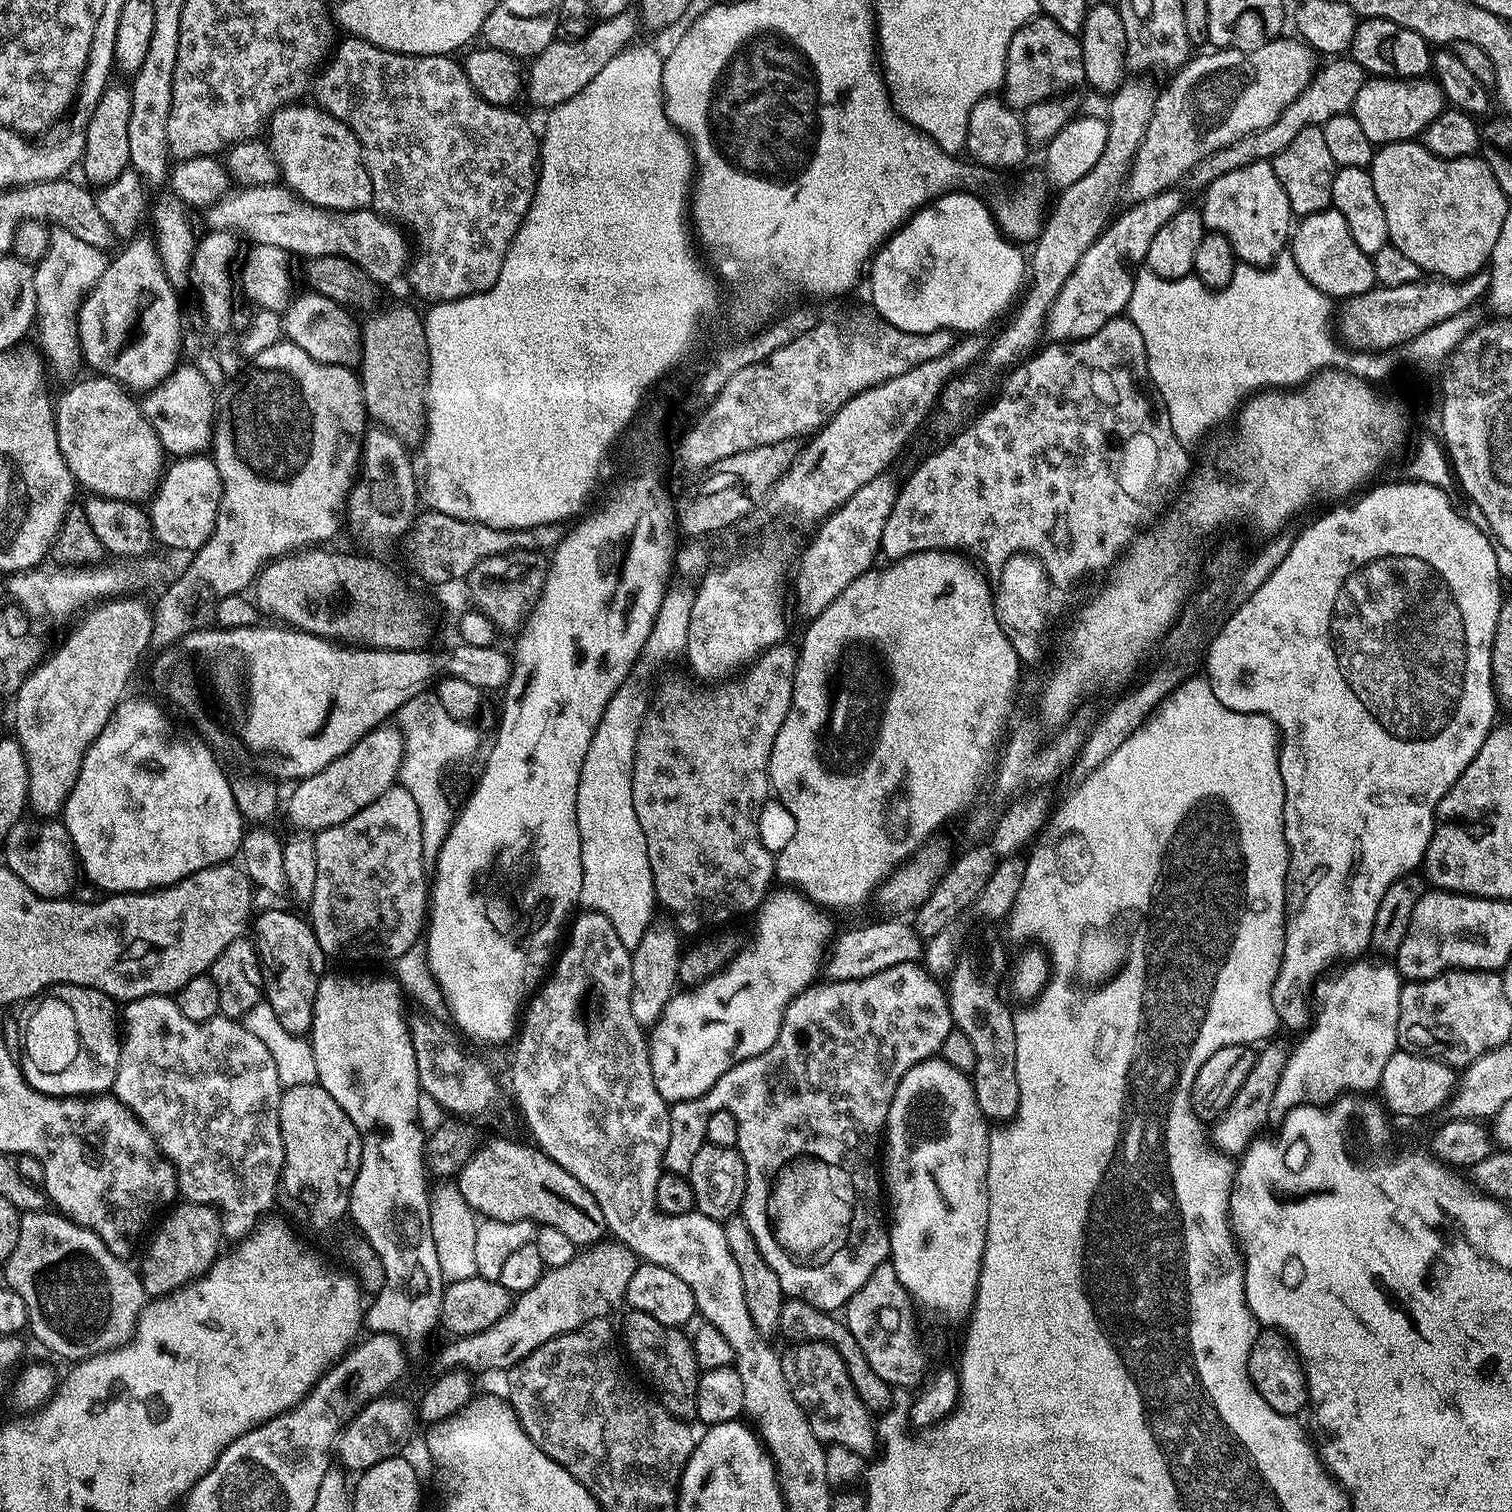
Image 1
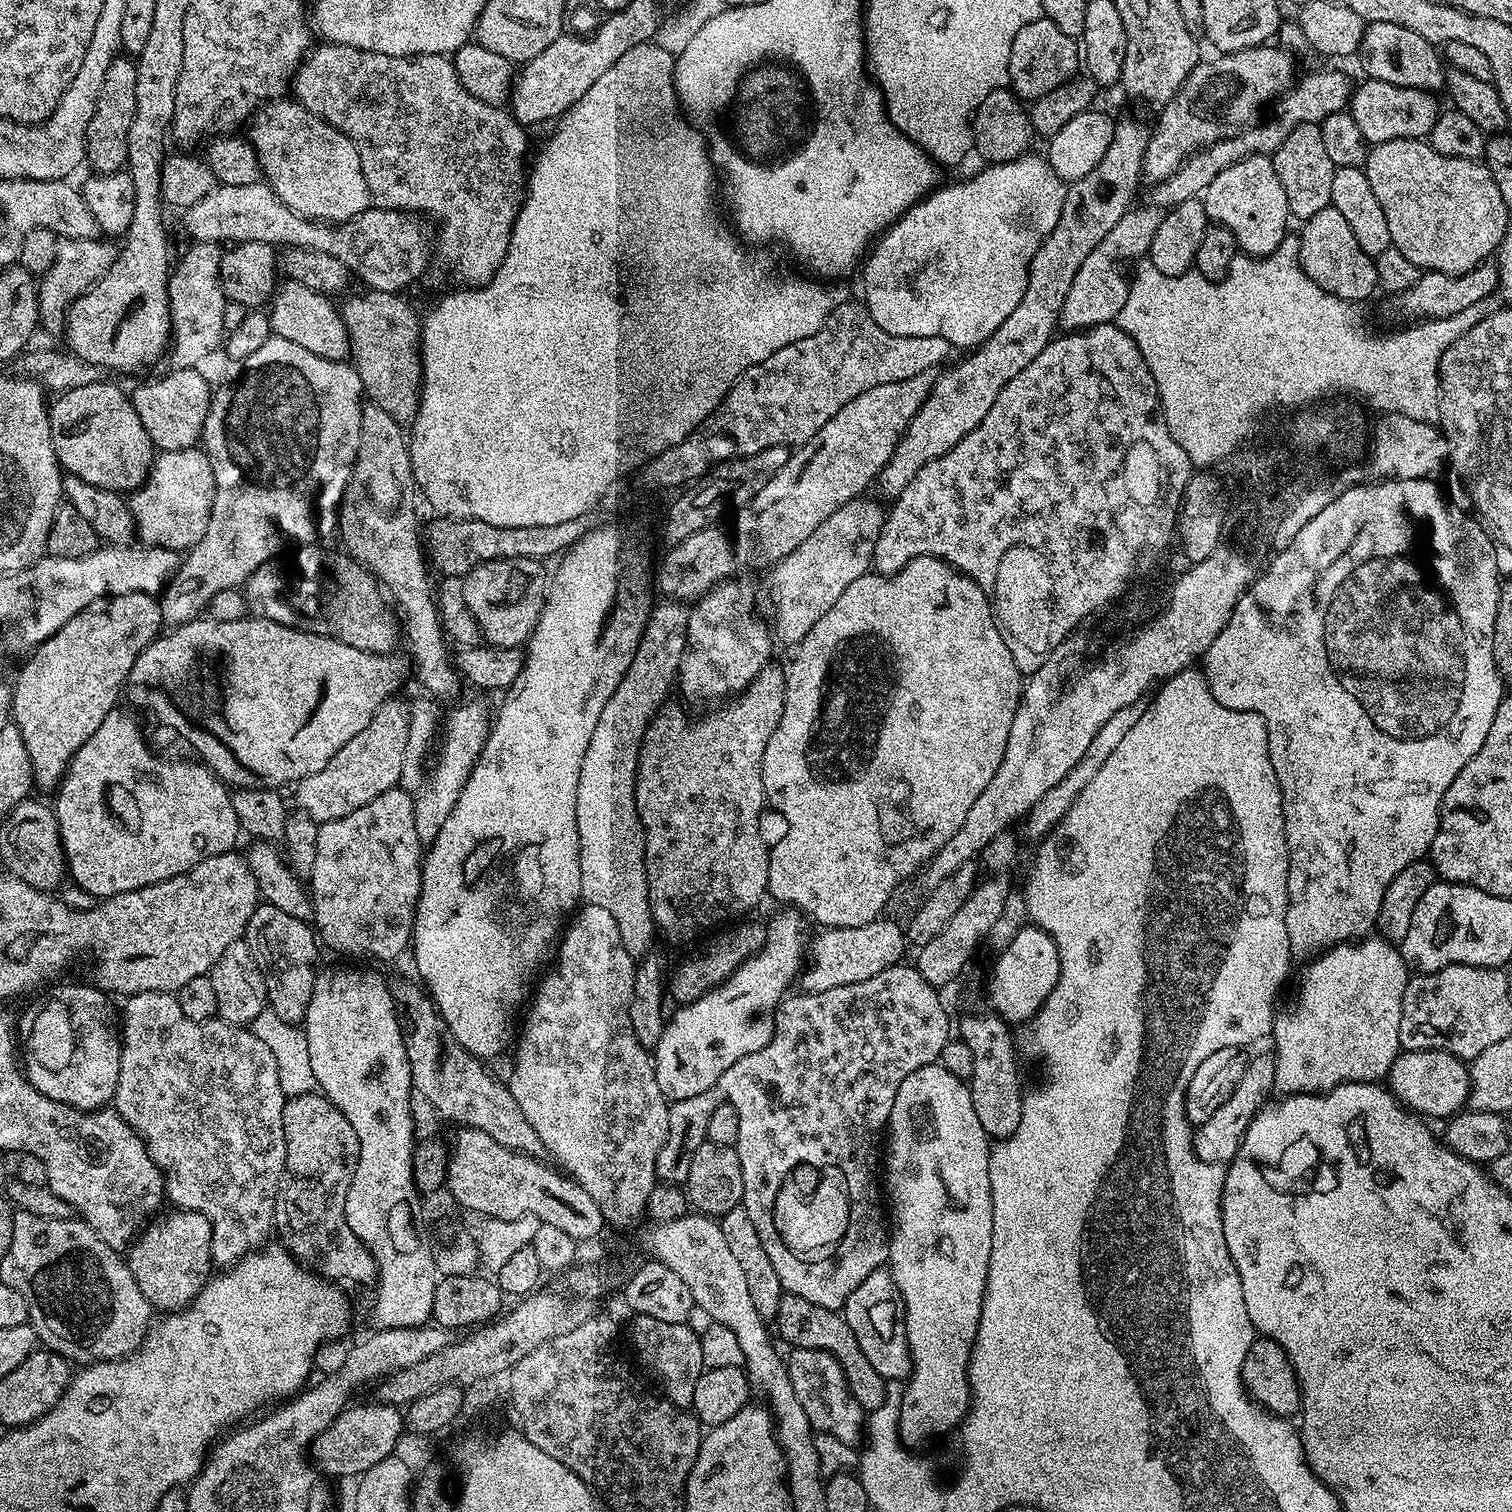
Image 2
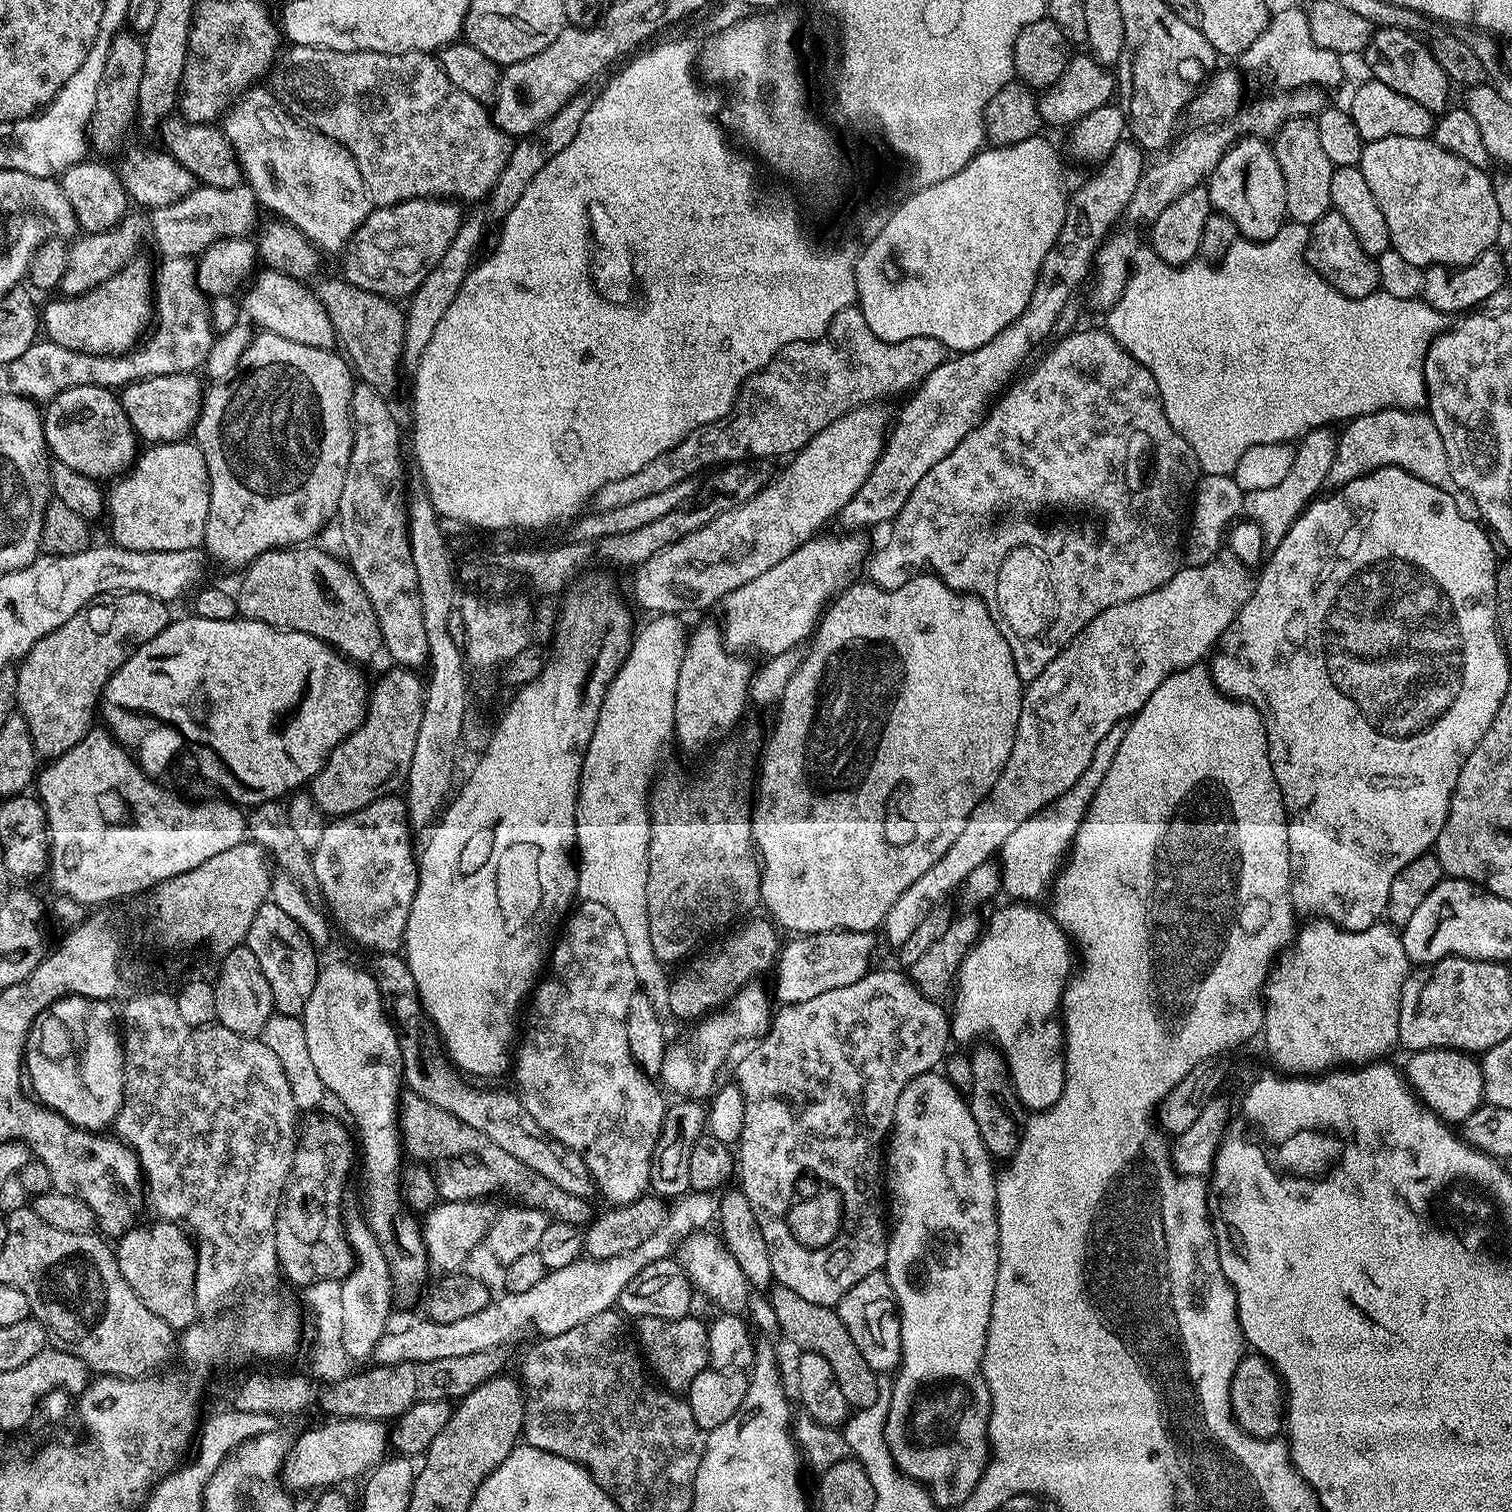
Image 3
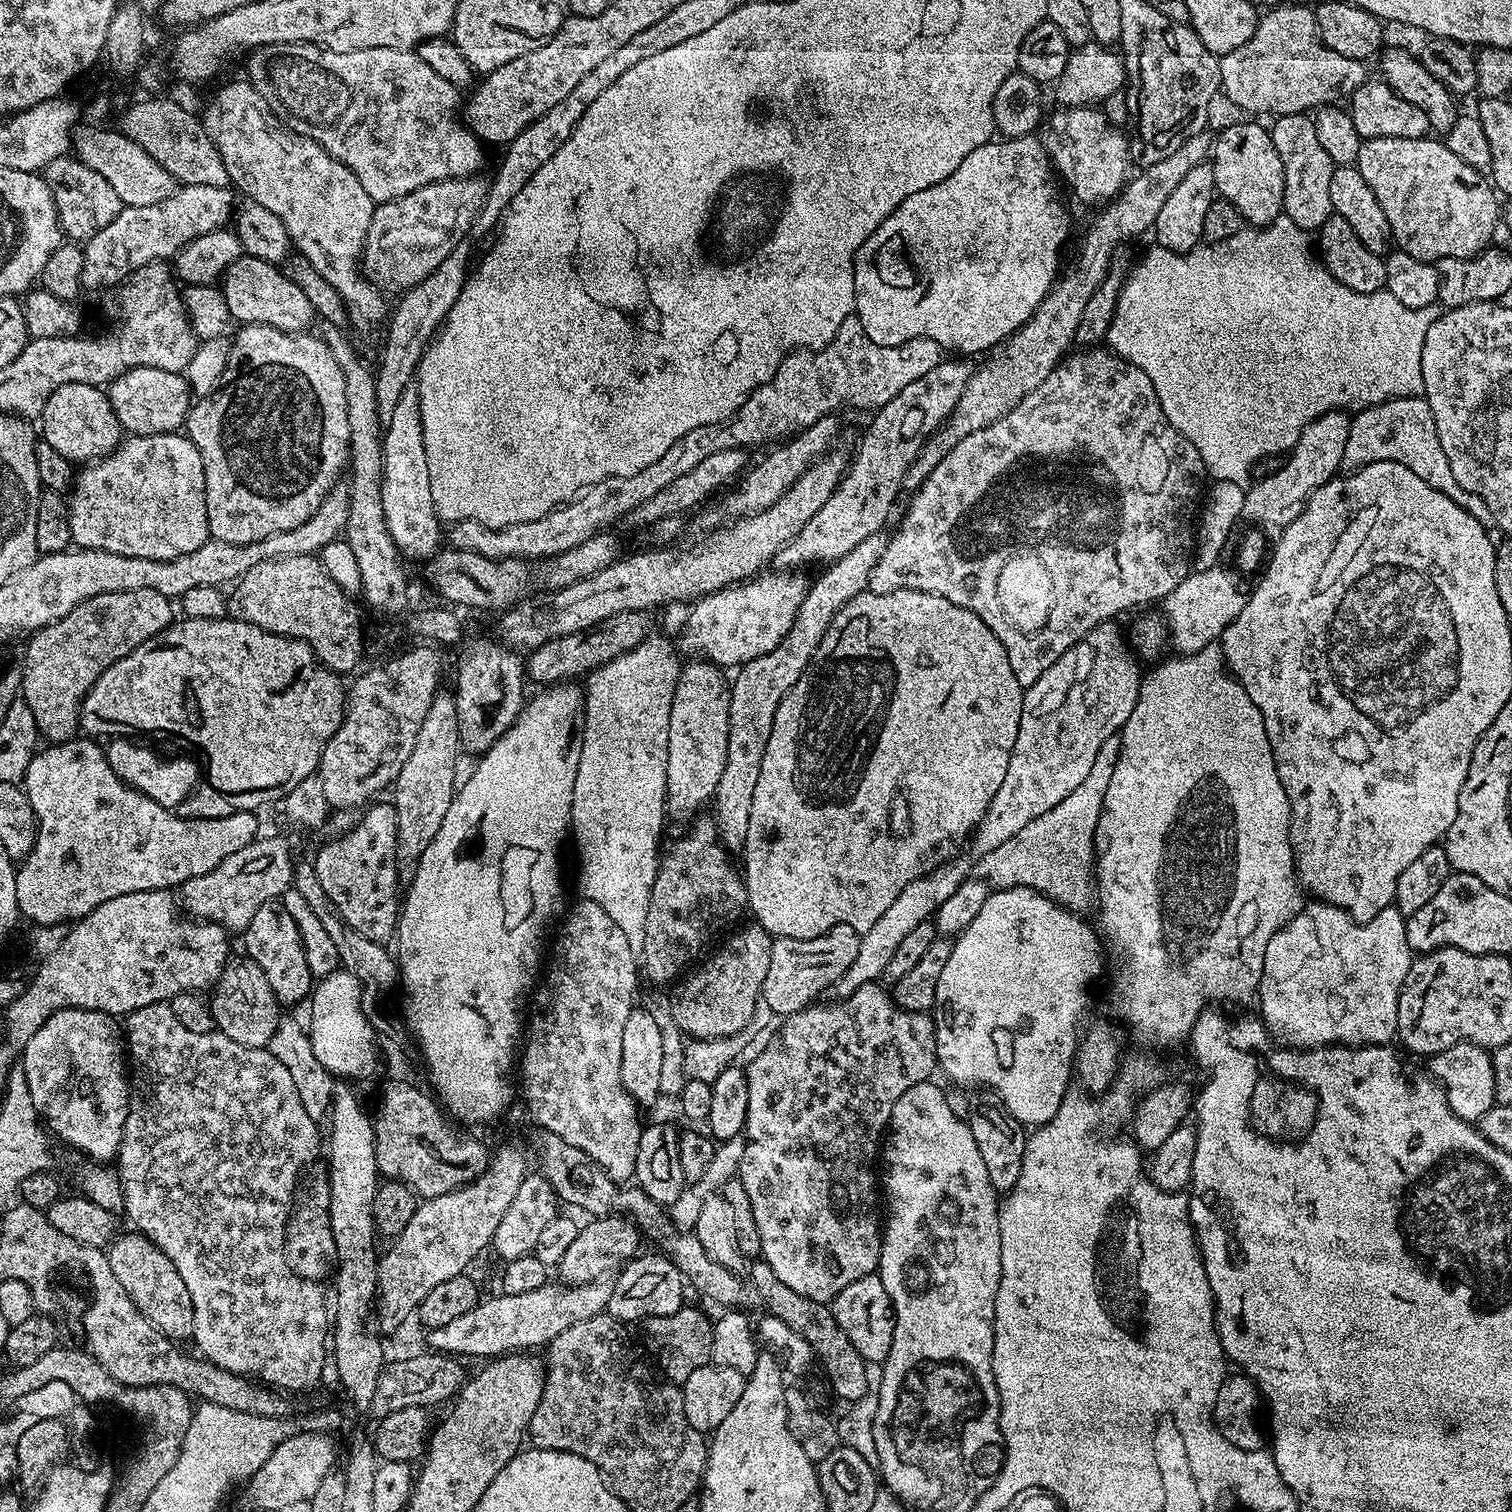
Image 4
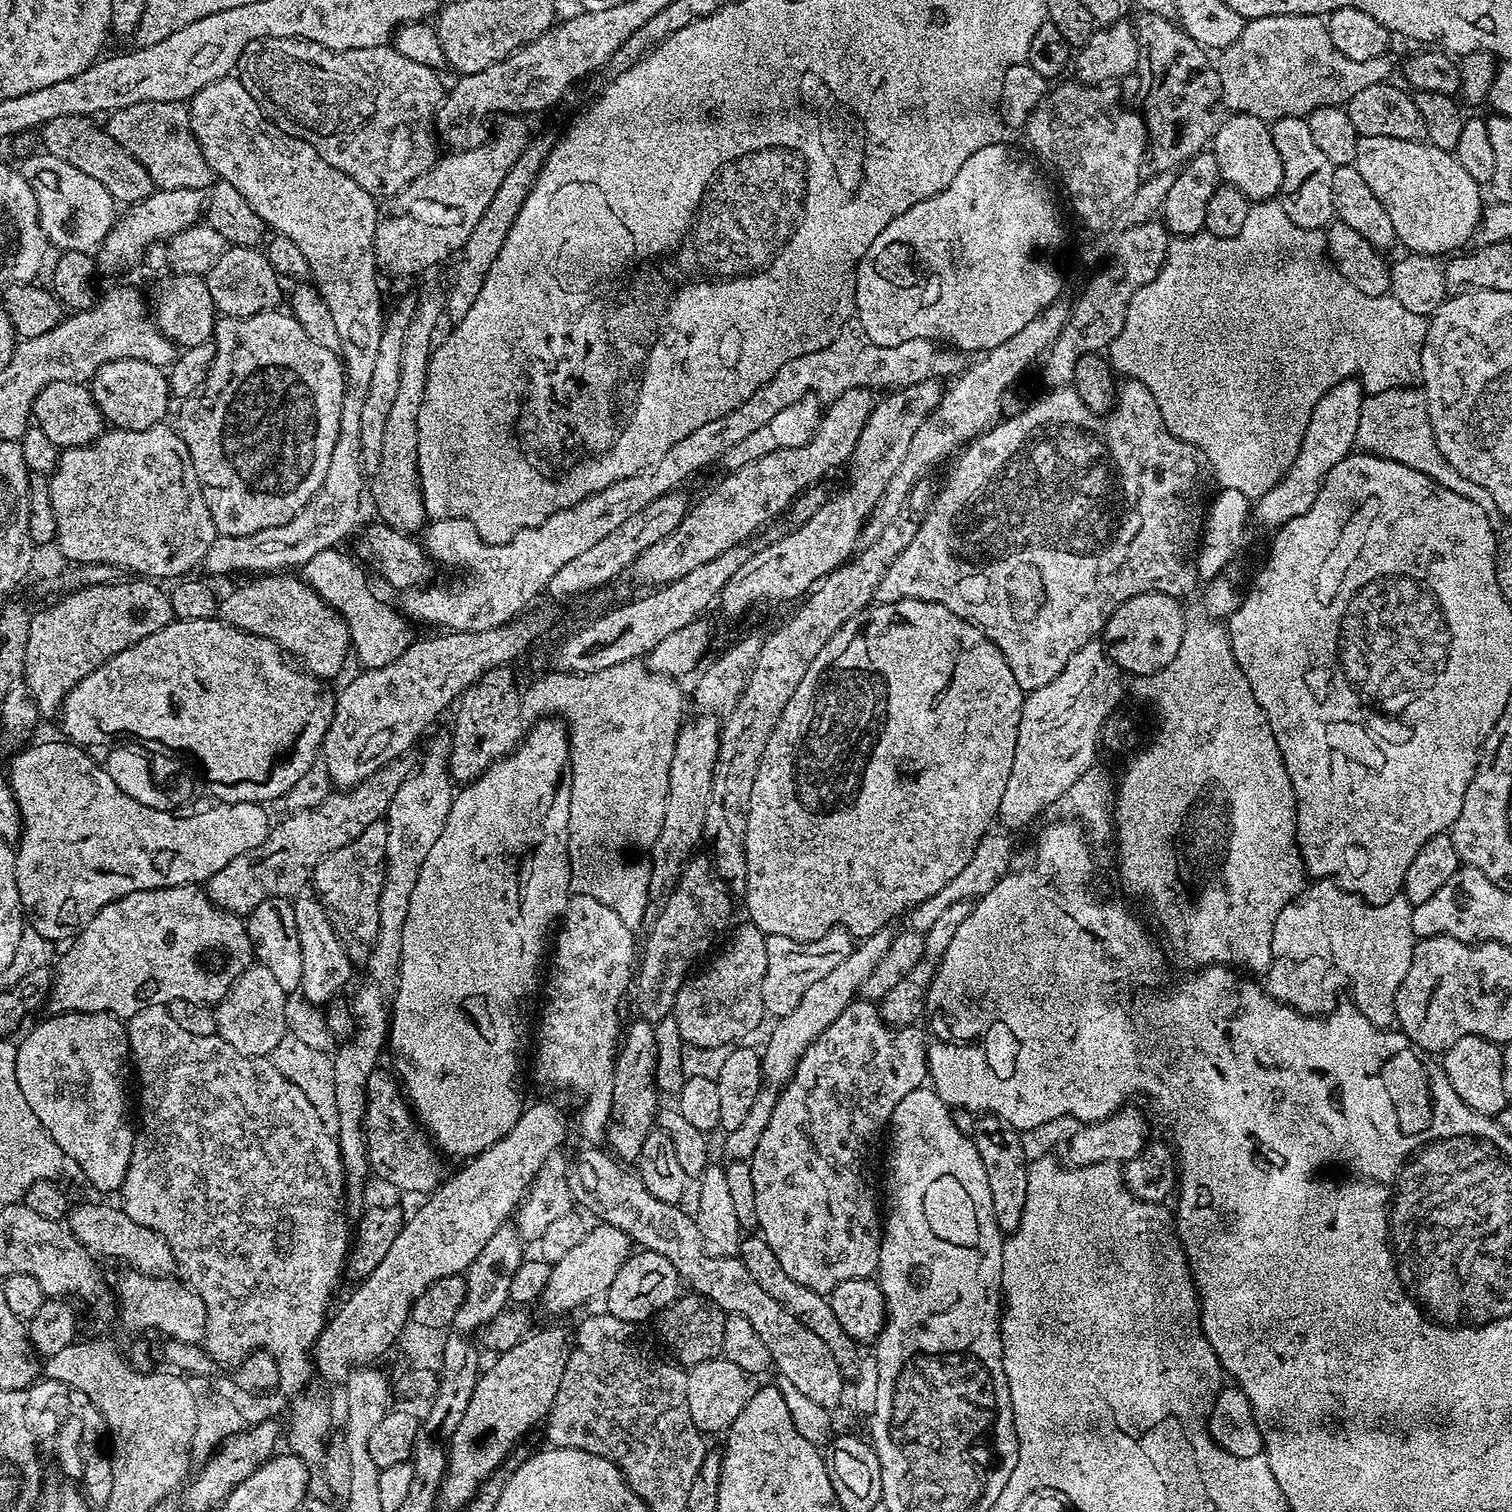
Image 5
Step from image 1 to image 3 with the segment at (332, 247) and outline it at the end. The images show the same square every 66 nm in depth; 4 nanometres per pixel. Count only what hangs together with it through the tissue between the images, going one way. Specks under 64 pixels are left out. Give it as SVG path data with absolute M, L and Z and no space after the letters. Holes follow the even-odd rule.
M241 182L232 189L198 186L190 194L186 194L186 198L170 206L155 209L156 248L164 258L199 257L200 253L214 242L239 236L247 237L248 231L252 227L253 231L261 219L259 211L261 212L261 209L258 207L256 195L247 183ZM417 198L389 208L373 207L344 247L343 279L355 288L379 296L411 297L422 286L426 274L442 262L442 254L446 254L450 242L454 242L454 234L458 234L462 222L460 208L459 203L448 198Z

